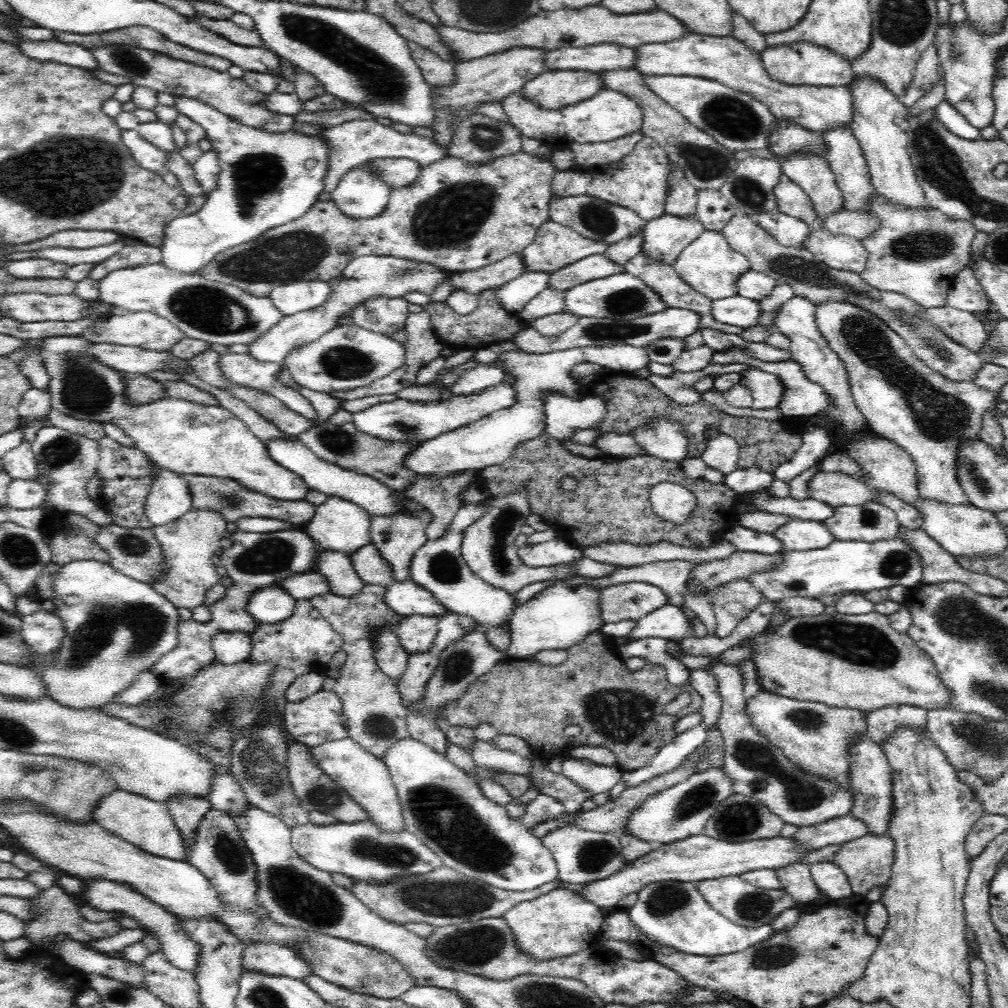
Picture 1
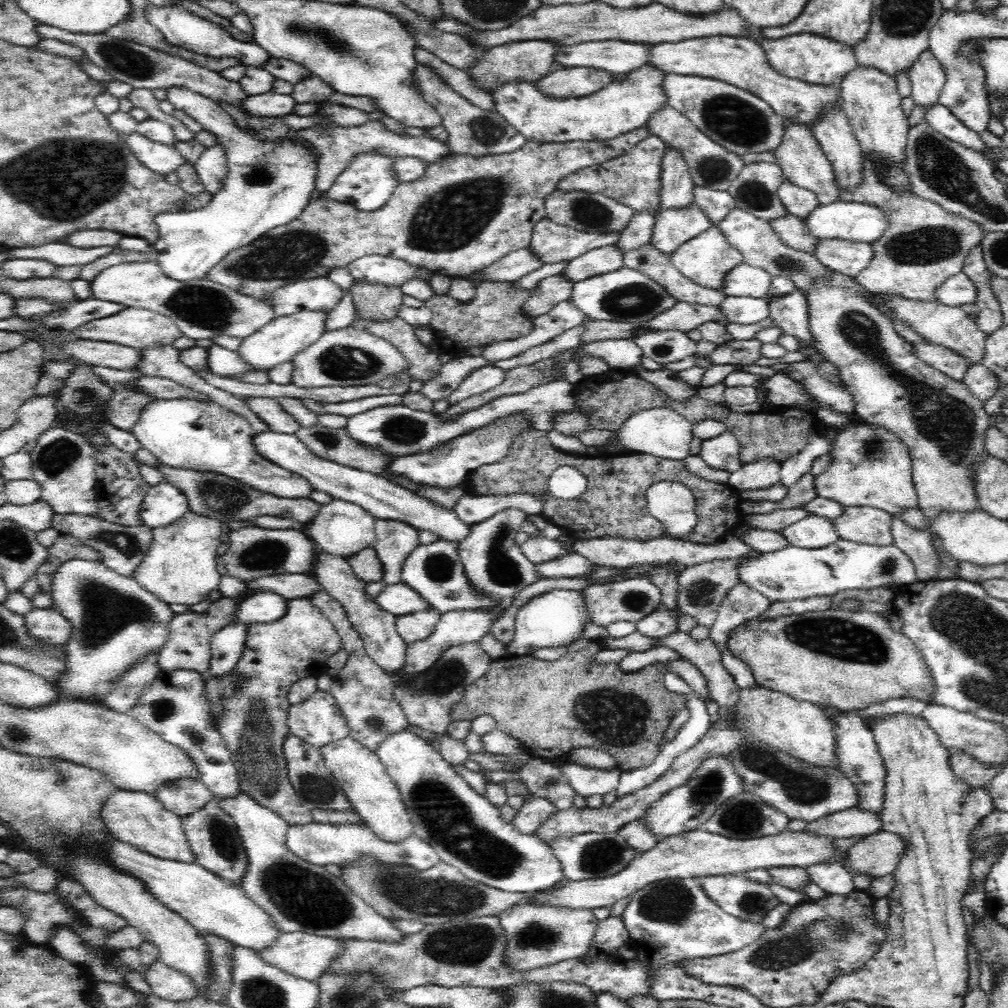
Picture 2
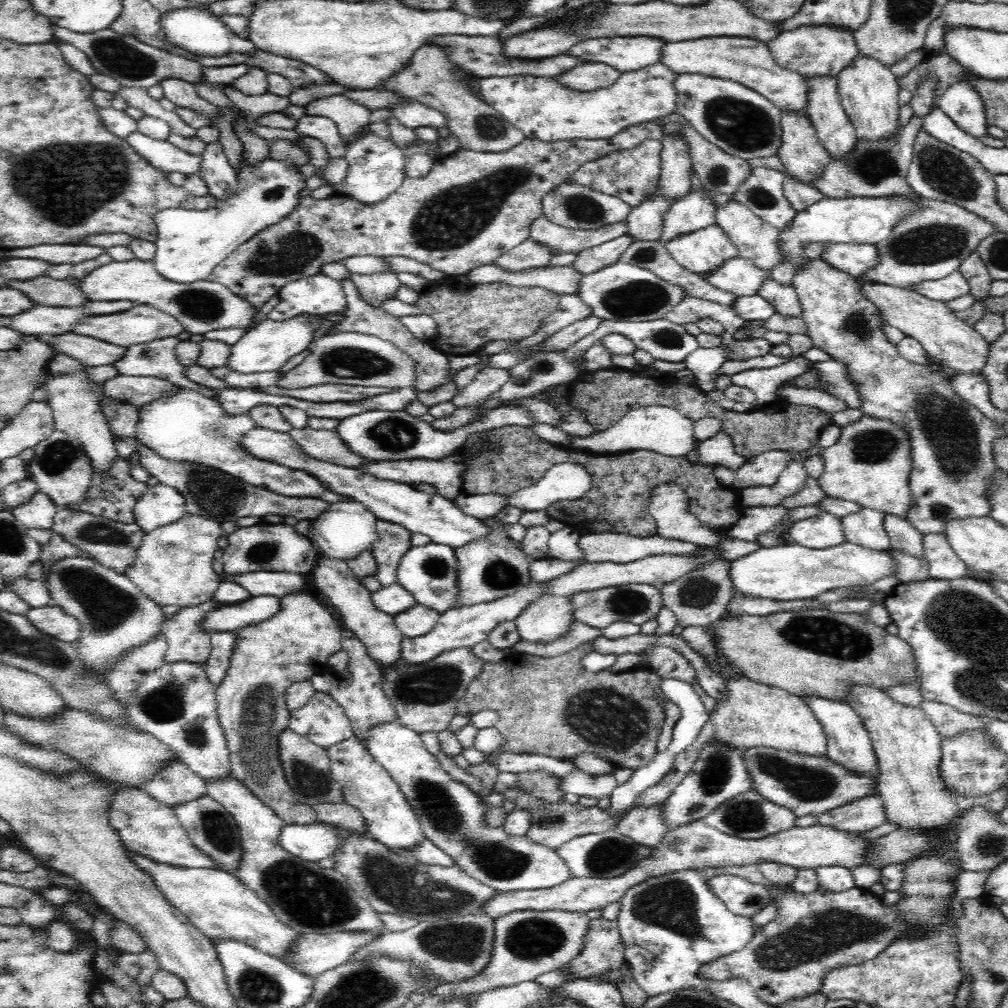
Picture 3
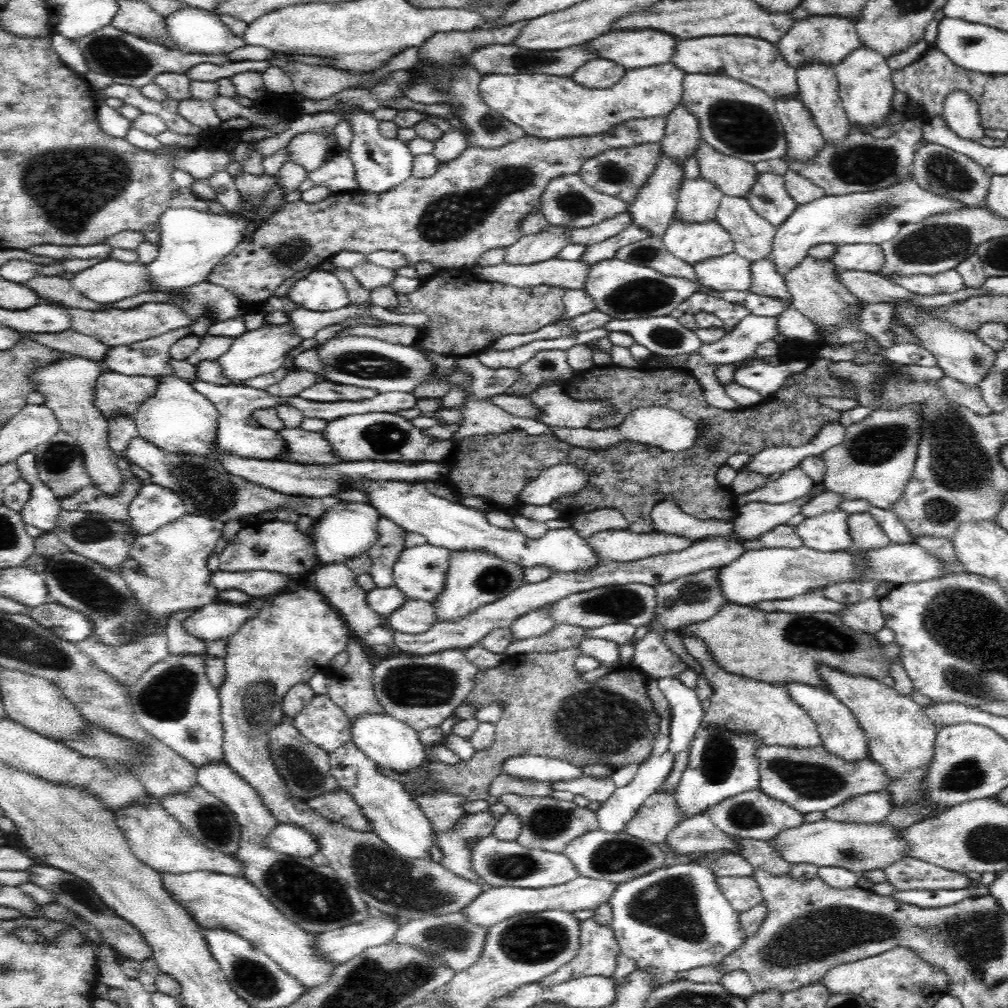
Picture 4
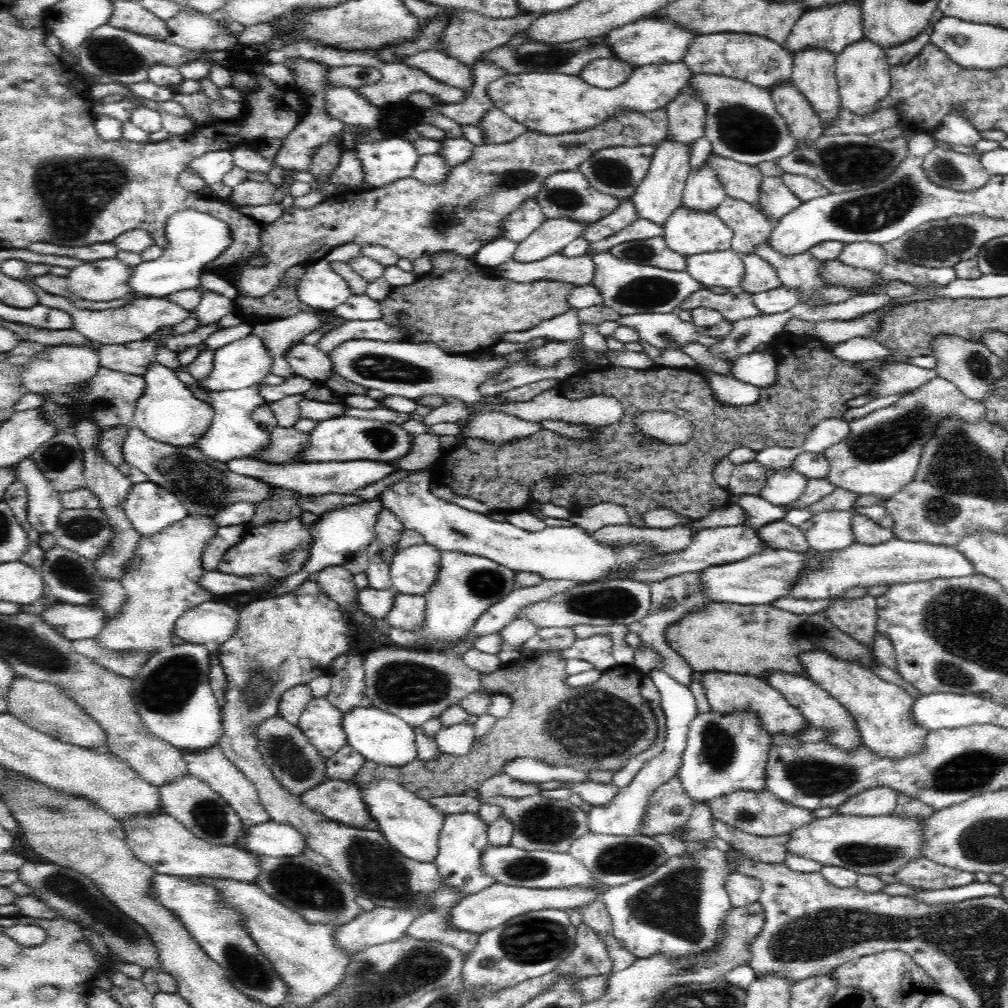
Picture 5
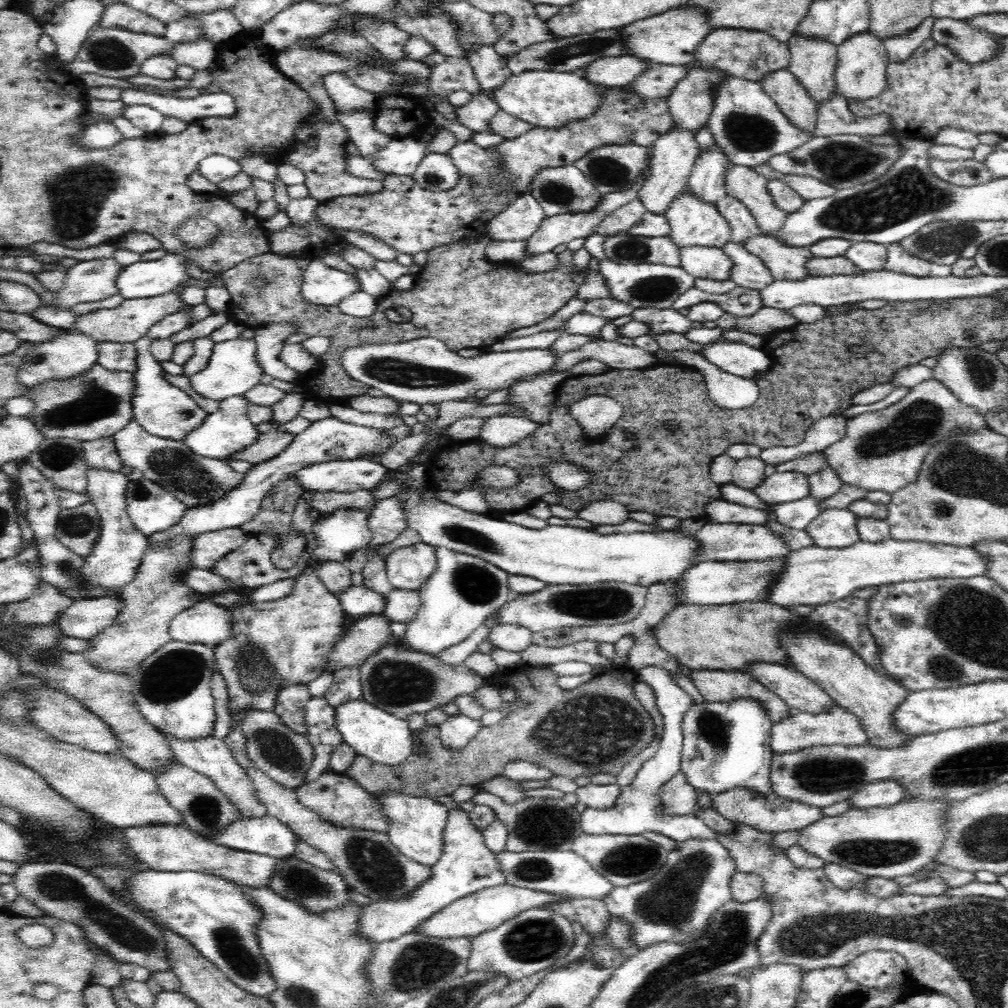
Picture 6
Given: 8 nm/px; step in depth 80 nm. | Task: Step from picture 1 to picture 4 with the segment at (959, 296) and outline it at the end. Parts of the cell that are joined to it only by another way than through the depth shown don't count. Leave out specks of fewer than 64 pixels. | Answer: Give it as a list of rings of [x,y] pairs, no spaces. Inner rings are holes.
[[[947,270],[935,275],[911,274],[896,275],[889,278],[894,284],[907,288],[910,293],[936,296],[936,294],[952,294],[966,288],[962,275],[956,270]]]

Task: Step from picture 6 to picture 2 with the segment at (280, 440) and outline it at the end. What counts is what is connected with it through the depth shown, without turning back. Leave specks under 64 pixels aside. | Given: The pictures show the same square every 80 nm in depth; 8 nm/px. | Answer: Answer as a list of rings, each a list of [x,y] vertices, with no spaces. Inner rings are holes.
[[[319,425],[302,427],[296,432],[295,436],[320,458],[332,460],[332,462],[337,462],[338,464],[350,466],[358,470],[372,472],[376,475],[382,475],[382,477],[386,477],[386,479],[394,481],[398,483],[398,485],[402,485],[413,491],[420,490],[420,487],[422,486],[421,483],[410,480],[405,476],[400,476],[400,478],[393,476],[393,474],[387,470],[387,466],[396,456],[377,450],[377,448],[364,447],[360,441],[356,441],[356,439],[352,439],[350,435],[348,435],[346,428],[325,428]]]

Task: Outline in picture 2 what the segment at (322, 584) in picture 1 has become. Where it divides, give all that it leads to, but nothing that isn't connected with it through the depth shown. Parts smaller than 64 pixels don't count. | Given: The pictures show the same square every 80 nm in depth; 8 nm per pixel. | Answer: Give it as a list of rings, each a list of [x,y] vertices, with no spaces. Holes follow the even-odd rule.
[[[308,574],[260,576],[256,580],[248,581],[247,588],[250,593],[275,592],[286,599],[311,597],[315,592],[322,590],[316,578]]]

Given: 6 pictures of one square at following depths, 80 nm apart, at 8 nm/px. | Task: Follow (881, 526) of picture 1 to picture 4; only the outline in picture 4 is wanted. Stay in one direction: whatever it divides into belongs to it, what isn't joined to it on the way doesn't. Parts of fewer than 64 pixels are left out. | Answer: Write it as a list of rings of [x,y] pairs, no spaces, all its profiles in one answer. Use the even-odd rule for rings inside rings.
[[[868,512],[849,515],[849,526],[848,532],[856,549],[867,551],[891,543],[890,537]]]

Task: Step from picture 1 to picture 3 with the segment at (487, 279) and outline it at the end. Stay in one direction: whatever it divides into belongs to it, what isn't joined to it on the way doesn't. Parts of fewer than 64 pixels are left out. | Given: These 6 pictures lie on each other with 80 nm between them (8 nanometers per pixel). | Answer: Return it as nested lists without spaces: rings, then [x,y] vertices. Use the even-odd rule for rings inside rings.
[[[528,237],[523,243],[499,256],[493,263],[510,271],[523,271],[527,268],[548,266],[552,257],[552,249],[548,245]]]

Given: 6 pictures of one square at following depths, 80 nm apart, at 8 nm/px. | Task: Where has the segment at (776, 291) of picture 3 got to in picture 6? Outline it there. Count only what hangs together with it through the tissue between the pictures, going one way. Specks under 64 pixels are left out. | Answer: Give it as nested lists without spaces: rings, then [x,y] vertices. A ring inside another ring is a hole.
[[[730,239],[721,246],[721,250],[732,259],[733,267],[729,279],[737,286],[762,292],[774,280],[766,263],[759,256],[748,252],[744,244]]]

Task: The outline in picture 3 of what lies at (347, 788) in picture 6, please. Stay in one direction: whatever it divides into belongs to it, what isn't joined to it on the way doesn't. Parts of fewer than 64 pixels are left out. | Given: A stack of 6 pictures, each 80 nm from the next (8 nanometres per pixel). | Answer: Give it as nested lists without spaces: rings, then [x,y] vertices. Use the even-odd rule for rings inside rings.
[[[346,802],[314,804],[310,809],[322,824],[353,830],[353,832],[367,832],[367,825],[361,813]]]

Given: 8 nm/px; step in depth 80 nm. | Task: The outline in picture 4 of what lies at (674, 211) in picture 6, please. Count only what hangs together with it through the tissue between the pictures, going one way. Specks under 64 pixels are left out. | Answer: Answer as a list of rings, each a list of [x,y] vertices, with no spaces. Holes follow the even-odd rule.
[[[673,217],[662,237],[668,252],[686,261],[686,263],[690,263],[692,266],[701,260],[734,251],[734,241],[730,233],[716,219],[692,223]]]

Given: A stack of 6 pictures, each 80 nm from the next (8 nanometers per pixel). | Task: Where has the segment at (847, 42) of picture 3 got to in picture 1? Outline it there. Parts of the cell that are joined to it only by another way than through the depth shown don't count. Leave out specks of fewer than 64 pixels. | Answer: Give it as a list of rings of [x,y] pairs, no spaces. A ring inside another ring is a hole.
[[[808,41],[786,43],[775,47],[767,46],[761,57],[768,75],[772,79],[780,80],[786,84],[813,87],[848,86],[854,79],[854,75],[852,75],[853,64],[846,57],[842,57],[840,53],[836,53],[828,47],[814,45]]]

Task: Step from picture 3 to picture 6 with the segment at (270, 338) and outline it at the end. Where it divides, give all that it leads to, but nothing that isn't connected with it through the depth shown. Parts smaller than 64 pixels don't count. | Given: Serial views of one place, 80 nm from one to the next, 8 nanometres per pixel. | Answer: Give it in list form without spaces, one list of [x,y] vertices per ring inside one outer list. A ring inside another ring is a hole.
[[[238,337],[224,342],[216,342],[208,366],[189,379],[192,388],[200,396],[222,402],[228,396],[238,396],[248,392],[253,386],[260,384],[263,375],[264,371],[256,363],[256,340],[244,340]]]

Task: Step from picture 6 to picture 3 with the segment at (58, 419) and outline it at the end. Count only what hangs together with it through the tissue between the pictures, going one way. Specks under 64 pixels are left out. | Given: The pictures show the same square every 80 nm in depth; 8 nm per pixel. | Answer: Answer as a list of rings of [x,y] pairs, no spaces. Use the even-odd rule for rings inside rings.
[[[118,375],[101,384],[101,394],[102,399],[123,400],[126,404],[141,407],[161,396],[175,393],[178,387],[180,386],[152,376]]]

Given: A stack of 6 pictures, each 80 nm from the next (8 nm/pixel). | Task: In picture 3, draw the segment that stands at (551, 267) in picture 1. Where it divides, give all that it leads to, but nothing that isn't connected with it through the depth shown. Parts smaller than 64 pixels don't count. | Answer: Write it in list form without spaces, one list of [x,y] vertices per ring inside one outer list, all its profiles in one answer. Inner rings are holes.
[[[545,215],[532,221],[530,237],[552,249],[552,256],[561,252],[582,252],[582,250],[604,244],[628,233],[628,221],[610,223],[597,229],[564,228],[550,222]]]

